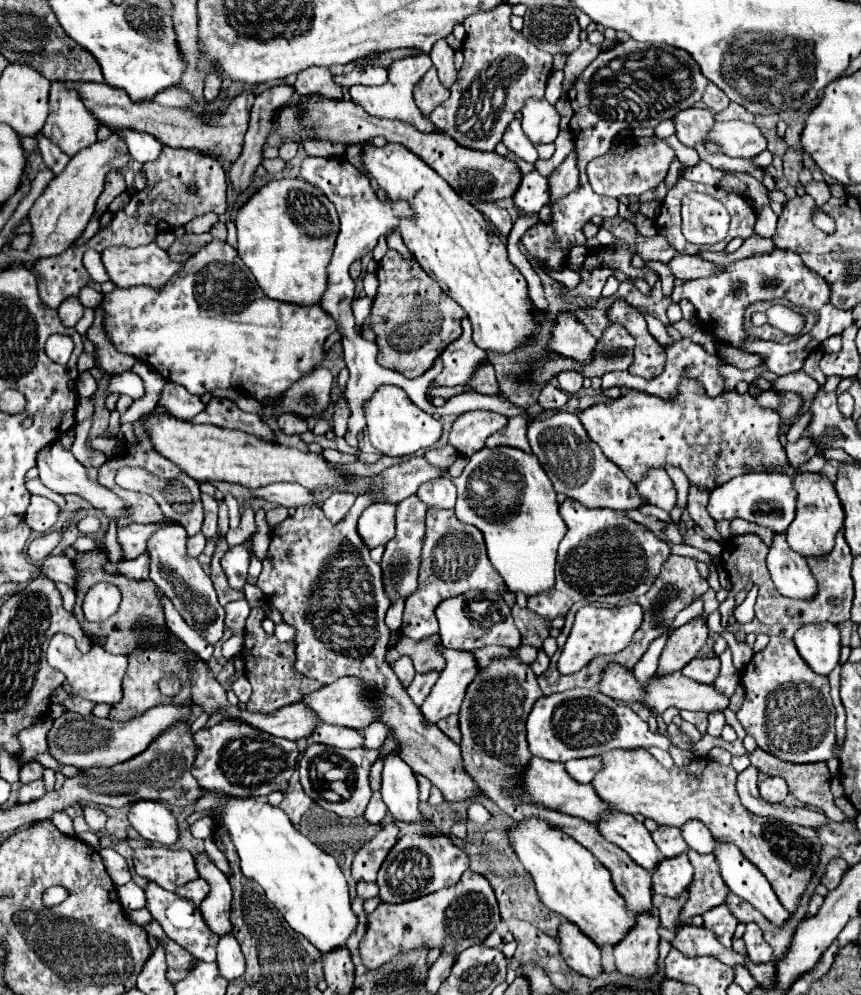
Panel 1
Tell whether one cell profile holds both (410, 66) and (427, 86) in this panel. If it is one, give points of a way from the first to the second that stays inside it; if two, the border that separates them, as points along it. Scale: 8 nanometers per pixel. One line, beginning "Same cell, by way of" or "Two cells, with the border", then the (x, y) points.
Two cells, with the border (429, 117), (425, 116), (418, 109), (413, 96), (413, 90), (416, 83), (433, 66)

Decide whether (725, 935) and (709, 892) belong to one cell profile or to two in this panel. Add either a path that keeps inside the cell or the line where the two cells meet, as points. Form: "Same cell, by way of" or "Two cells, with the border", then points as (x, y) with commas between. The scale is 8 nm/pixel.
Two cells, with the border (702, 915), (704, 915), (706, 911), (712, 910), (714, 907), (719, 907), (720, 905), (724, 904)

